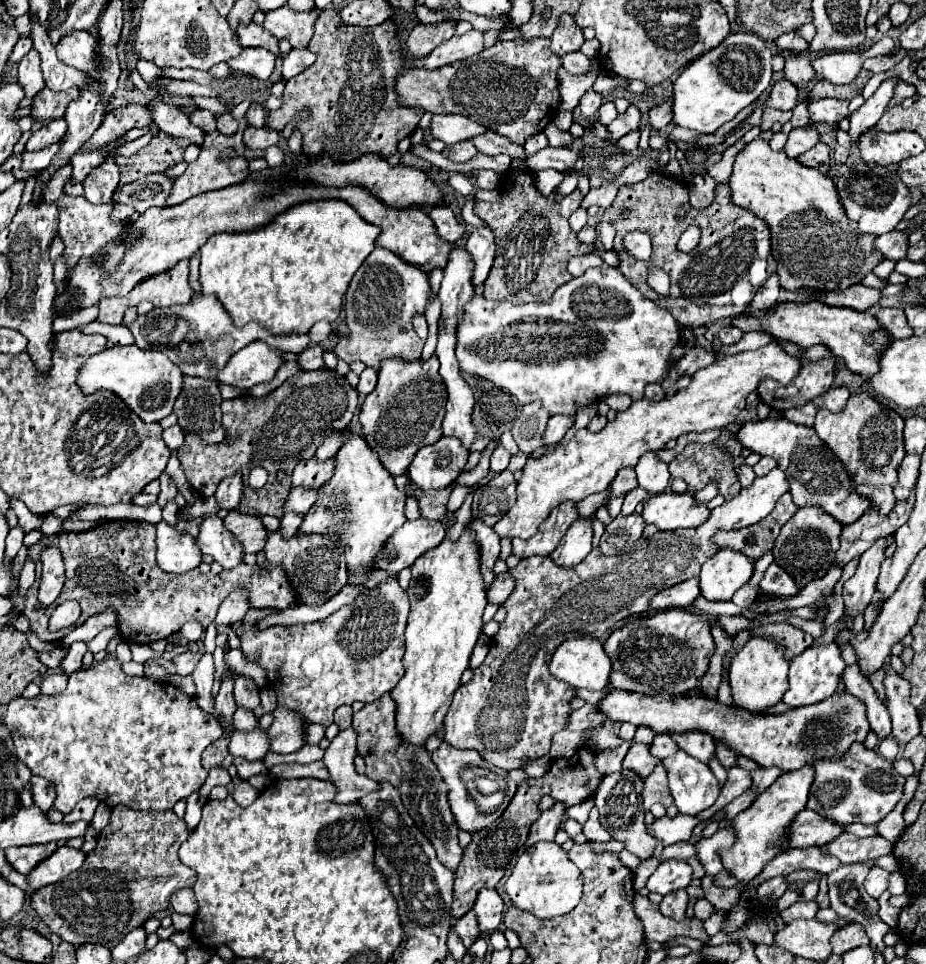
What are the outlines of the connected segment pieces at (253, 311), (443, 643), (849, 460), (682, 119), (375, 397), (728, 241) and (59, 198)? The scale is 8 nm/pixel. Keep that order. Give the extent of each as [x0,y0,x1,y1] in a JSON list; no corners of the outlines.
[[201,200,379,334],[393,524,487,744],[815,394,905,516],[673,32,771,134],[361,356,447,476],[603,172,771,328],[47,164,127,272]]

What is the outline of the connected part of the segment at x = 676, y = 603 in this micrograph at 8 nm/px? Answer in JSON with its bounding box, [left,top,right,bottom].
[651,578,699,610]

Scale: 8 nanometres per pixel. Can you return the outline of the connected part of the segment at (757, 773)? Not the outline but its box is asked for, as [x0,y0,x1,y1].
[751,768,783,792]

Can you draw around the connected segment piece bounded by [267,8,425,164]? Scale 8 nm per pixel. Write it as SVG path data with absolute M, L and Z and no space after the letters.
M321 10L315 22L315 34L307 46L317 54L317 62L285 84L283 108L269 112L267 126L281 132L295 118L295 112L307 108L309 116L299 120L295 128L303 134L303 150L309 158L329 152L339 162L351 162L373 152L383 154L389 164L399 164L397 146L405 136L413 134L425 110L399 104L395 92L397 76L401 70L411 68L411 64L395 36L397 26L385 22L381 30L363 28L363 34L351 32L357 32L357 28L341 26L339 10Z

